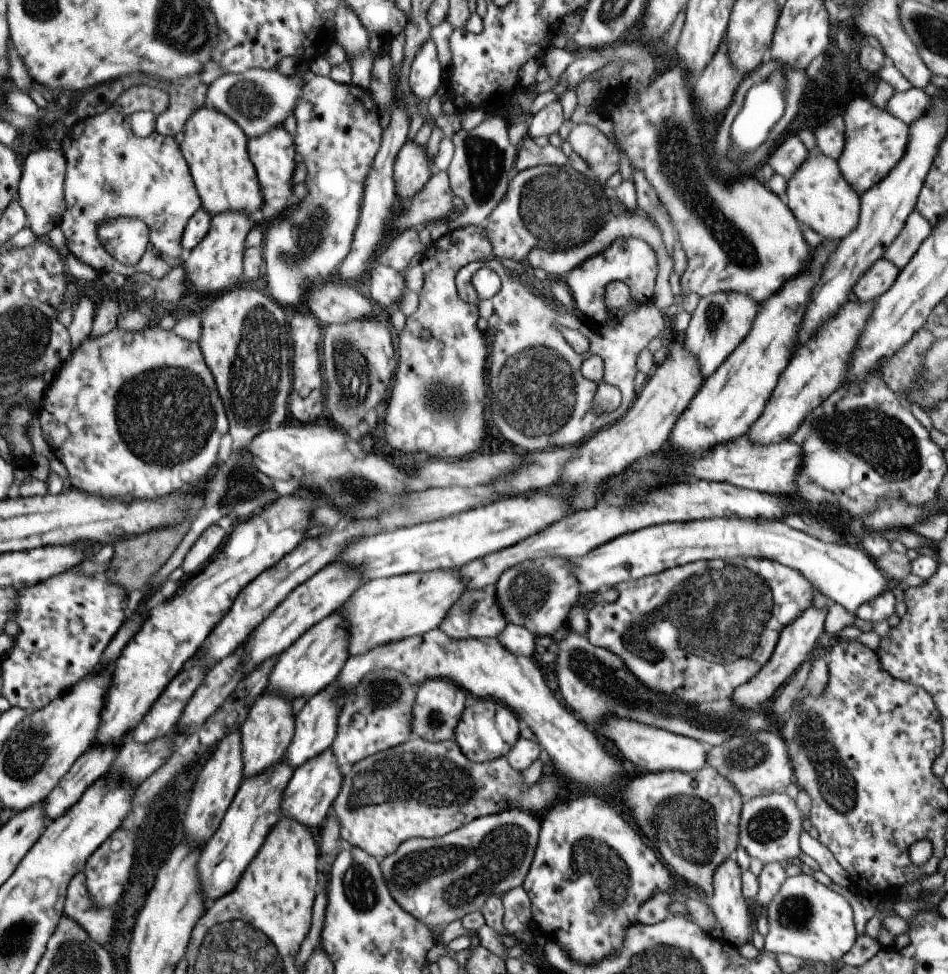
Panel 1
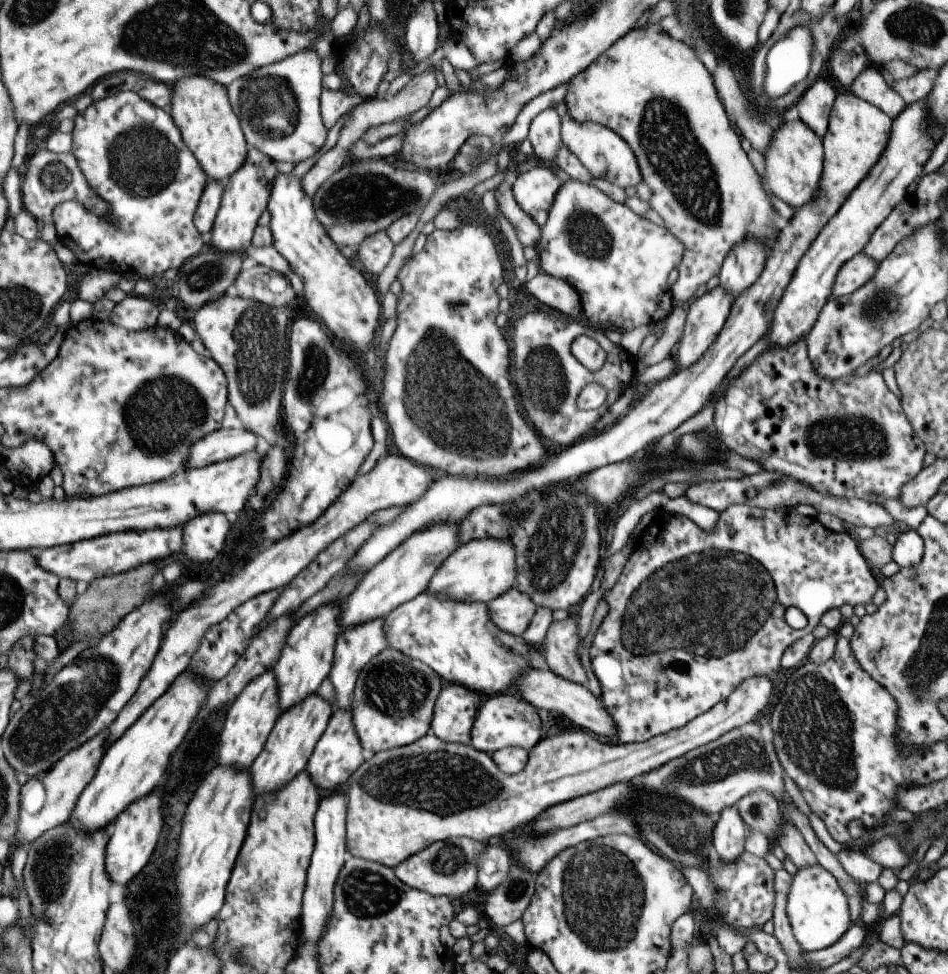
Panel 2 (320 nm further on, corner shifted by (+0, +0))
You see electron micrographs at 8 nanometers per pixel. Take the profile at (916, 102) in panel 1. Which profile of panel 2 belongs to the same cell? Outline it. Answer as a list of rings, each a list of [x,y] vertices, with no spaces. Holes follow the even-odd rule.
[[[875,66],[865,67],[848,86],[857,98],[876,106],[885,116],[895,118],[906,105],[900,96],[887,86]]]

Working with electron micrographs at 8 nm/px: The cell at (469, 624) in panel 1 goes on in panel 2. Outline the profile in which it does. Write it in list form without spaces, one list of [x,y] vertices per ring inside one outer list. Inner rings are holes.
[[[516,588],[509,589],[485,604],[493,624],[518,638],[521,638],[537,607],[525,593]]]

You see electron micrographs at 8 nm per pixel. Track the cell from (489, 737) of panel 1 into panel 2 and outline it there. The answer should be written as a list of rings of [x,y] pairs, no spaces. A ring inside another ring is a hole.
[[[511,692],[497,693],[482,698],[470,728],[469,745],[475,750],[491,754],[503,747],[531,750],[540,739],[537,709]]]

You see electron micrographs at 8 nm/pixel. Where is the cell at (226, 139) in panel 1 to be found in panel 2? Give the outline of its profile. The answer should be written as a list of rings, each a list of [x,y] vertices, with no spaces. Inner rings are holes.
[[[205,75],[180,78],[173,86],[172,116],[184,135],[187,146],[196,154],[209,180],[225,182],[247,162],[250,146],[240,123],[240,117],[232,105],[228,87]]]

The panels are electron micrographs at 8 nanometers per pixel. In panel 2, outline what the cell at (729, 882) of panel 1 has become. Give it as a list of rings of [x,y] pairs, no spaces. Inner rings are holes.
[[[733,805],[726,806],[711,831],[711,843],[718,858],[724,863],[735,861],[744,851],[746,836],[747,828],[738,810]]]

